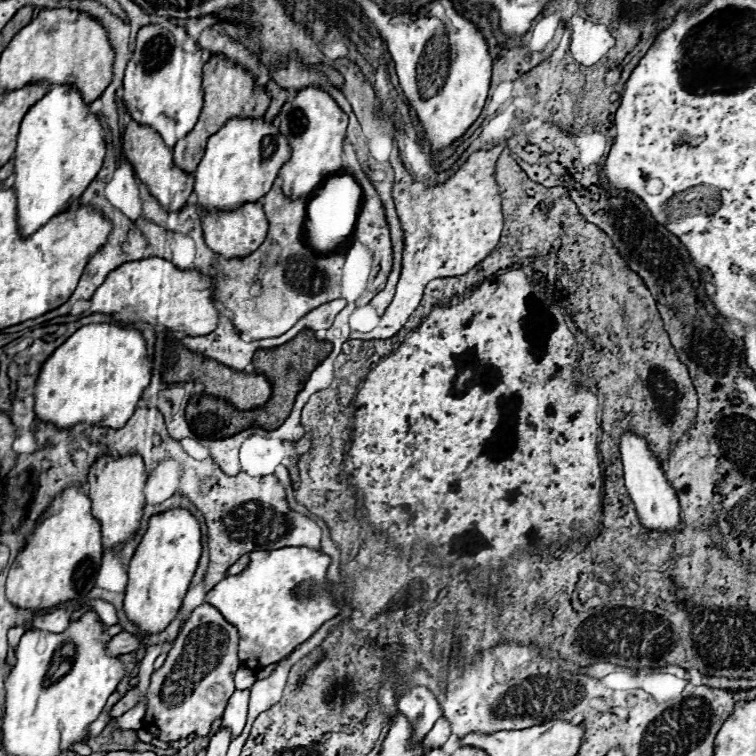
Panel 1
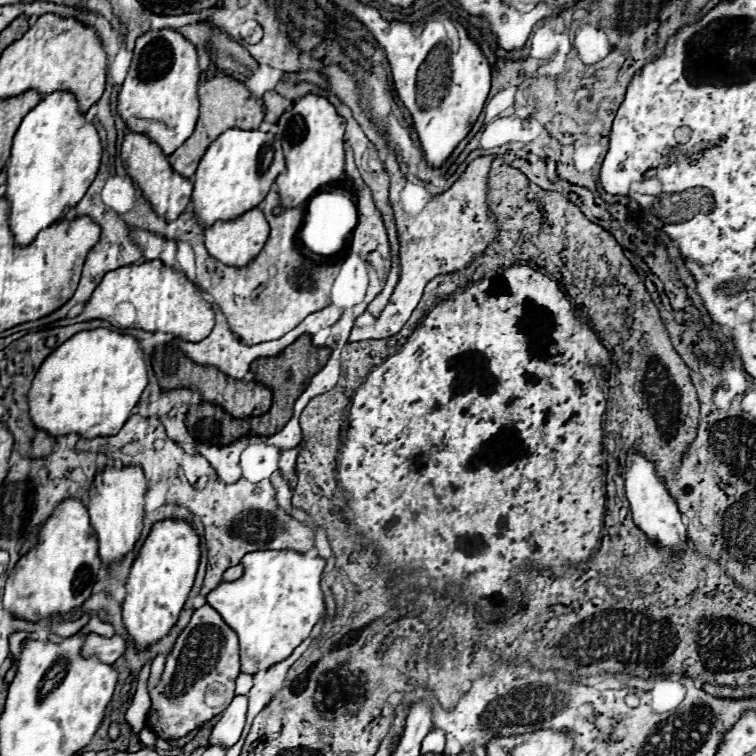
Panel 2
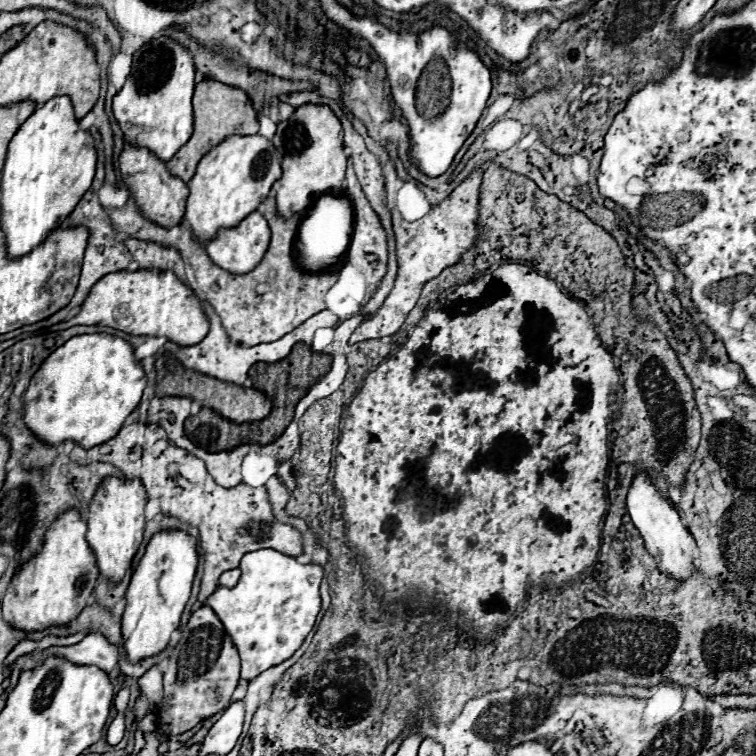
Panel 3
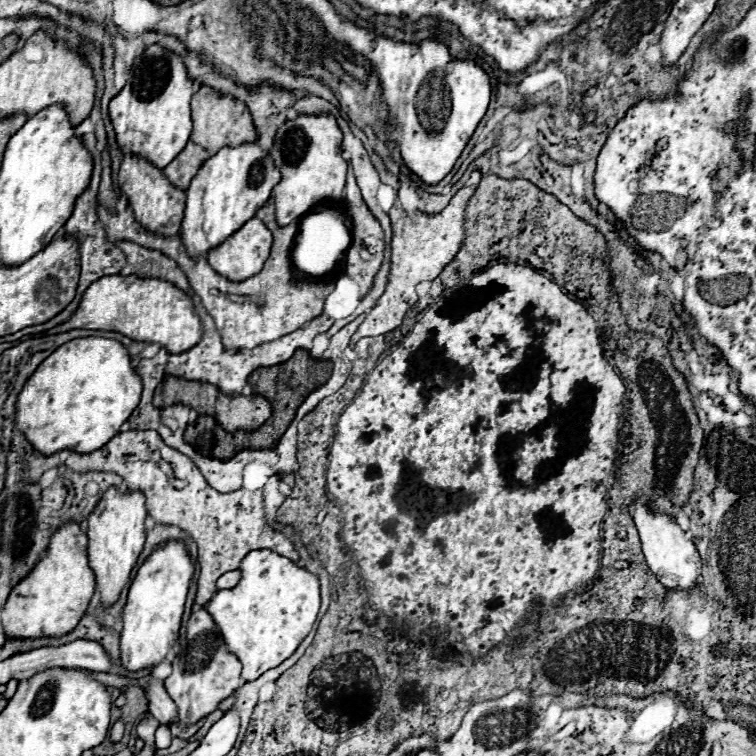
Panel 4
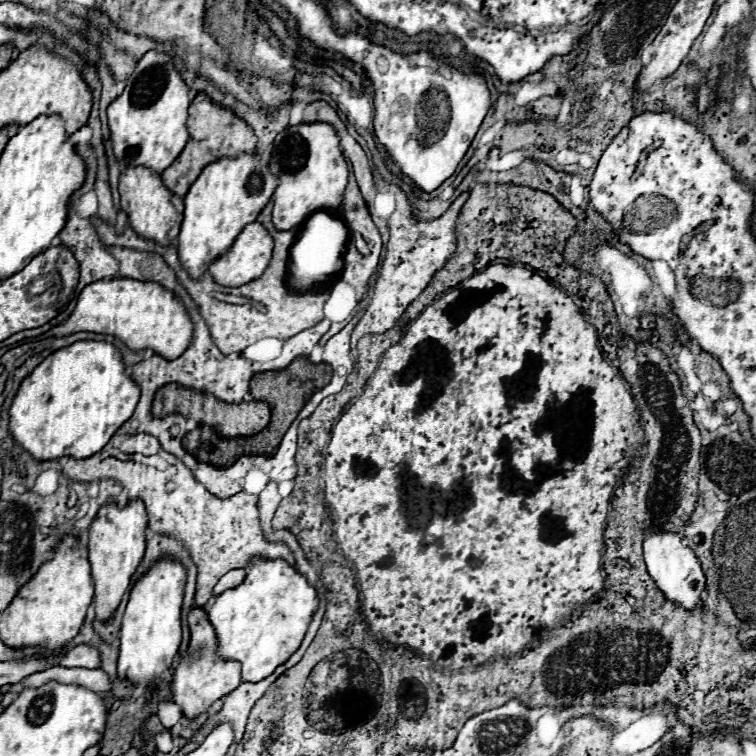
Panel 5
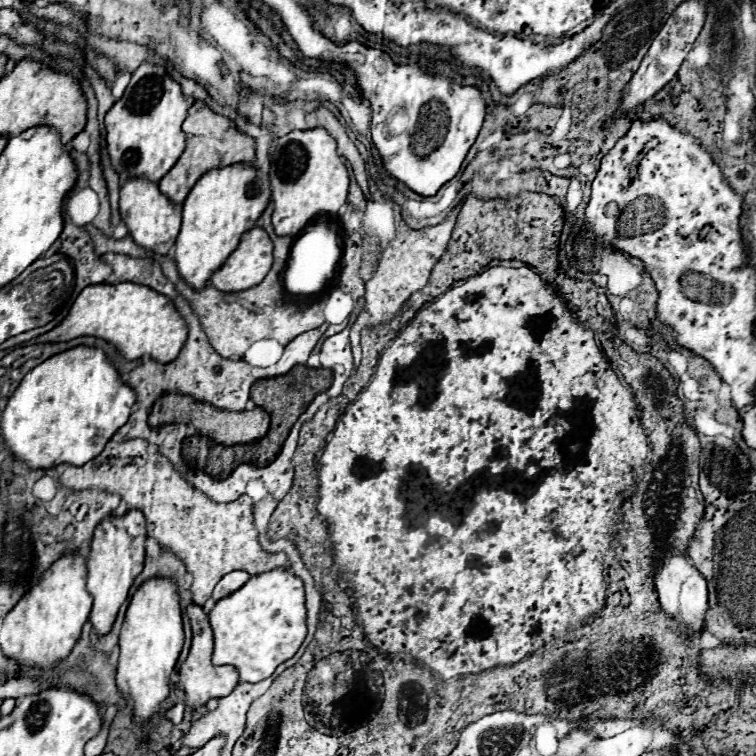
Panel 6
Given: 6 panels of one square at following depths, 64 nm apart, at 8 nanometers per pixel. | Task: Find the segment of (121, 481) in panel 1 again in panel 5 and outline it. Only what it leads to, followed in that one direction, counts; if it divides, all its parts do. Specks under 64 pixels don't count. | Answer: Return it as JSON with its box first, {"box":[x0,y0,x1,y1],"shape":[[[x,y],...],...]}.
{"box":[88,500,146,622],"shape":[[[140,500],[130,502],[126,508],[118,508],[116,504],[104,506],[92,526],[88,536],[88,562],[92,568],[92,584],[94,584],[94,598],[96,598],[96,620],[106,622],[112,618],[114,610],[118,608],[124,592],[130,586],[130,578],[140,566],[146,548],[146,510]]]}

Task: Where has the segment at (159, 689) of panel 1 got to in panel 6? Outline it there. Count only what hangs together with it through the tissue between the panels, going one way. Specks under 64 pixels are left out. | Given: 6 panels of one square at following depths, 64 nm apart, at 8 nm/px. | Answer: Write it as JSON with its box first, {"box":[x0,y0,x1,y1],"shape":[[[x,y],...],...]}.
{"box":[180,604,238,708],"shape":[[[198,604],[188,606],[188,616],[190,616],[194,638],[192,638],[190,654],[180,668],[180,686],[186,694],[186,704],[196,708],[196,706],[206,704],[210,698],[228,696],[238,684],[238,670],[234,666],[212,666],[210,658],[212,658],[212,650],[214,650],[214,638],[212,638],[212,628],[208,624],[208,616],[202,612],[202,608]]]}

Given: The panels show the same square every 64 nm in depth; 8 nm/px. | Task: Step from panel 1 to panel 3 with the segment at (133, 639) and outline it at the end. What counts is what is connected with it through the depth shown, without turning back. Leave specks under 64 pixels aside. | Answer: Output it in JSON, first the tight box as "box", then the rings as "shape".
{"box":[40,634,118,672],"shape":[[[88,634],[74,646],[50,646],[42,650],[40,660],[48,656],[60,656],[64,660],[72,660],[72,664],[92,664],[104,672],[110,672],[118,662],[118,650],[100,634]]]}

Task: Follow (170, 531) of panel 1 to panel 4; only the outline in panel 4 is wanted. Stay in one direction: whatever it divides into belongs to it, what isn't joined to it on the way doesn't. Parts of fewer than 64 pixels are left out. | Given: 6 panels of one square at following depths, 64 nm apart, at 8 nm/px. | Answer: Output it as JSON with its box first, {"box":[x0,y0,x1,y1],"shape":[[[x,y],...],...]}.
{"box":[120,542,194,672],"shape":[[[182,542],[160,544],[156,552],[152,552],[152,556],[138,570],[128,590],[128,602],[122,614],[120,660],[124,670],[128,672],[154,670],[164,662],[172,642],[180,632],[180,620],[192,574],[194,564],[192,558],[186,554],[186,546]]]}

